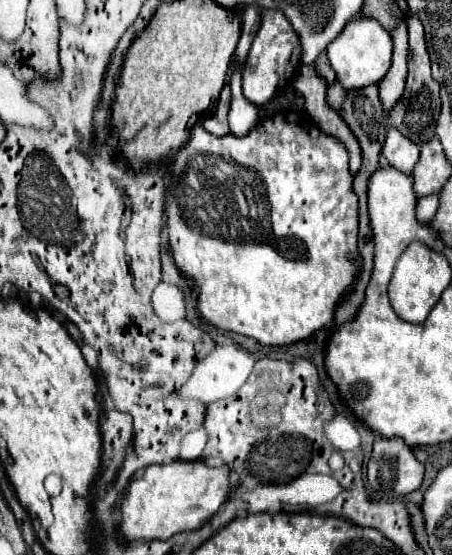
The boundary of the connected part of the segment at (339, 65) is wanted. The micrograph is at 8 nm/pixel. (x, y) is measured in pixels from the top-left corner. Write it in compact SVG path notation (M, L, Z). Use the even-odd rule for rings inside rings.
M352 18L340 36L328 44L326 54L330 68L336 72L336 80L346 90L360 90L378 84L386 76L392 62L392 38L378 22L374 22L374 18Z

